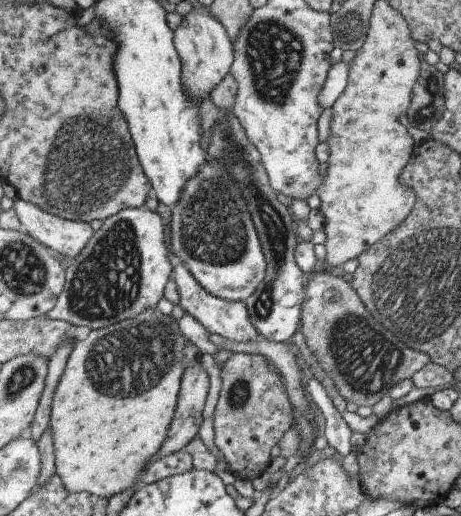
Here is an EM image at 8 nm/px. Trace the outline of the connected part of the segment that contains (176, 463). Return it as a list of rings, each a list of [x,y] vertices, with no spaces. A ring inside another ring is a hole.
[[[180,450],[151,463],[141,475],[142,483],[151,484],[192,469],[193,457],[186,450]]]

